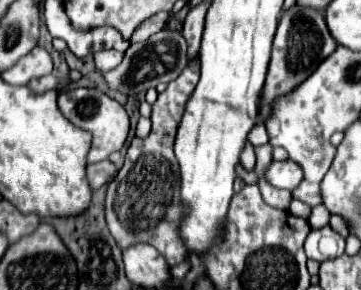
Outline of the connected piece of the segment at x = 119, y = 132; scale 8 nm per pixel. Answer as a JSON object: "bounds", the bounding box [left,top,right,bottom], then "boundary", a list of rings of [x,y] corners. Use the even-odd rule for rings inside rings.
{"bounds":[58,87,130,163],"boundary":[[[94,87],[62,91],[58,95],[58,107],[70,123],[74,123],[76,127],[86,129],[94,135],[92,149],[88,153],[88,163],[98,163],[98,161],[108,159],[110,153],[120,151],[122,145],[126,143],[126,137],[128,137],[128,131],[130,131],[130,117],[126,113],[126,109],[116,99],[108,97],[104,91],[94,89]]]}

